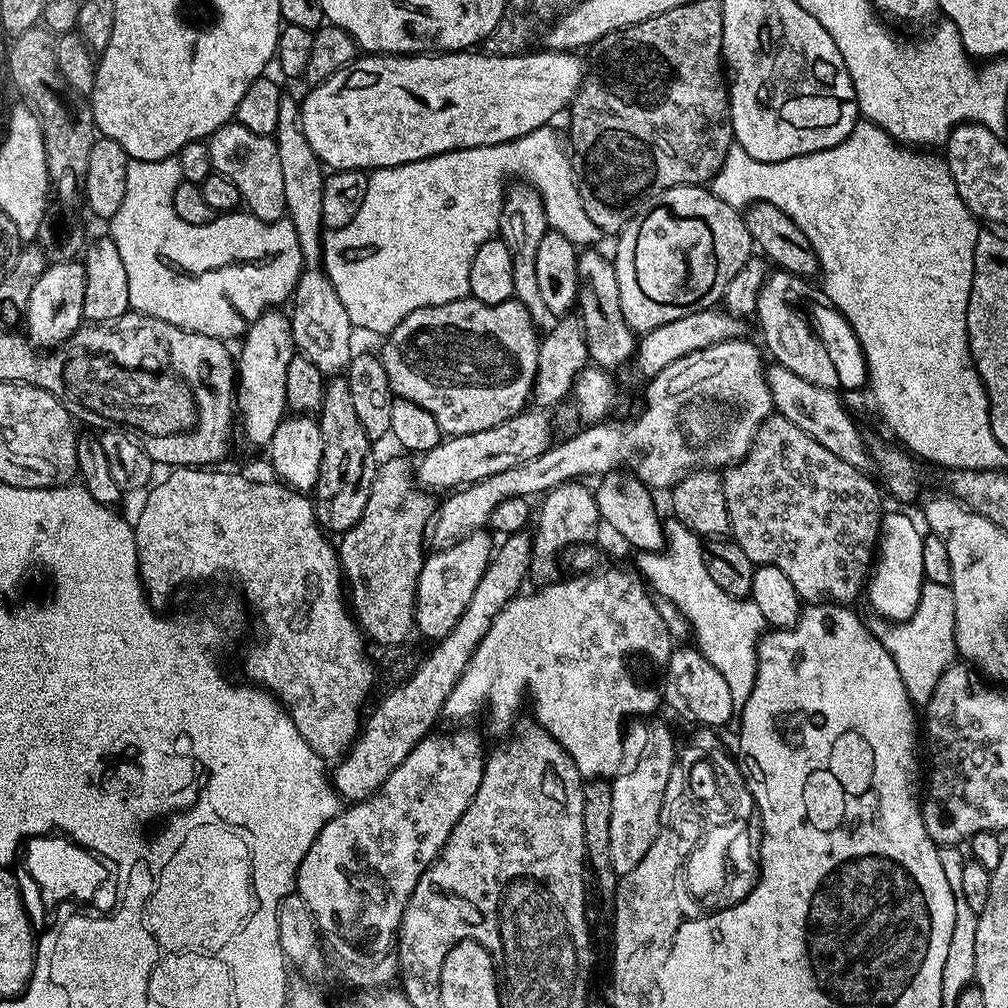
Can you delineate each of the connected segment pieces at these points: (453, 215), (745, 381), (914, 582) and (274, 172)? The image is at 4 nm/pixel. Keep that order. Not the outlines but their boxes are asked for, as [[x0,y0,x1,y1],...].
[[322,126,602,334],[430,338,774,548],[866,511,925,622],[206,122,286,224]]

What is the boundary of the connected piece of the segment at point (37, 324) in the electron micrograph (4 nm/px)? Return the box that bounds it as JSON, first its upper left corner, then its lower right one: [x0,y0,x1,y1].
[23,259,86,350]

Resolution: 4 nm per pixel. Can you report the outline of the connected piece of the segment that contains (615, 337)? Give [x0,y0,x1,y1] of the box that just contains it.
[578,250,638,370]

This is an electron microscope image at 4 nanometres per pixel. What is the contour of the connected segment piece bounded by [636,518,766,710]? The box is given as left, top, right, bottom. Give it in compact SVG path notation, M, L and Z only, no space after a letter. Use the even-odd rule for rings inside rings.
M674 518L665 519L663 526L666 547L659 552L640 552L636 564L651 591L657 597L670 601L687 618L691 635L696 635L695 647L722 674L723 681L730 688L734 708L744 708L746 698L750 698L750 690L754 690L756 647L766 631L762 613L750 598L726 594L722 586L714 583L710 570L706 570L701 537Z

